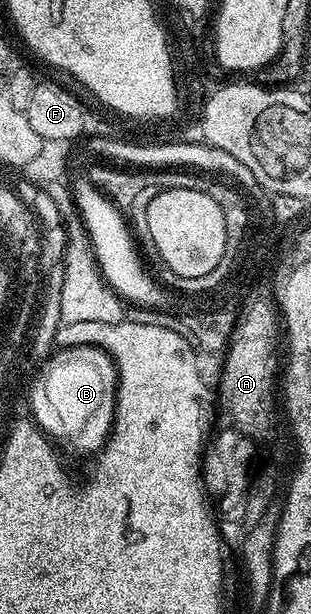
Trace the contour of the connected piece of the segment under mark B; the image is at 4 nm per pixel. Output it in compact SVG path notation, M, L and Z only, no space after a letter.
M71 345L68 349L56 349L57 362L52 368L48 389L45 386L35 387L36 404L32 415L40 422L40 428L53 442L65 445L76 453L95 455L103 449L112 432L112 421L116 417L116 364L105 349L96 345Z

